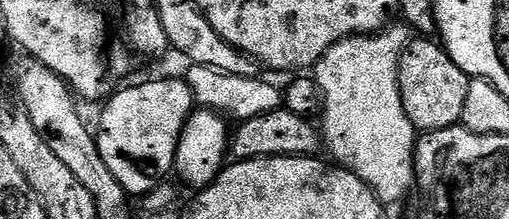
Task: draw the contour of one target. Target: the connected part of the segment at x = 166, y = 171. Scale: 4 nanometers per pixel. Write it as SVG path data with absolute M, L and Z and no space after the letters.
M179 78L179 80L147 80L144 84L123 88L115 97L113 96L102 105L103 113L99 116L99 132L97 128L99 153L101 158L105 158L105 166L109 166L109 174L113 174L117 182L121 182L123 189L132 197L143 198L154 193L160 187L158 184L175 171L175 155L179 139L184 126L187 125L187 119L197 108L195 91L187 85L186 79Z

